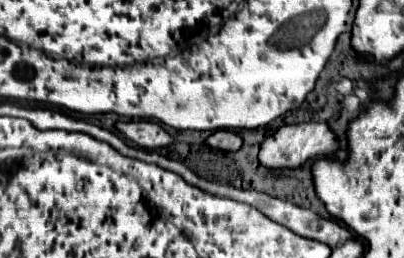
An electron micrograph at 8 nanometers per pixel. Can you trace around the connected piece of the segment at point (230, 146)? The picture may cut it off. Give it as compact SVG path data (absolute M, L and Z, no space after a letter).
M215 131L209 139L207 139L209 147L213 149L221 149L221 151L239 151L243 141L239 135L235 135L233 131Z

